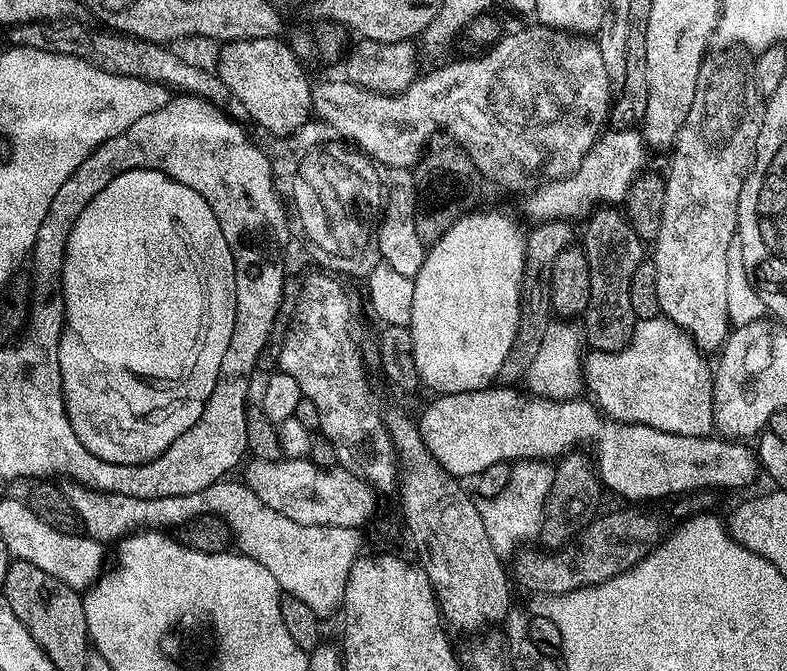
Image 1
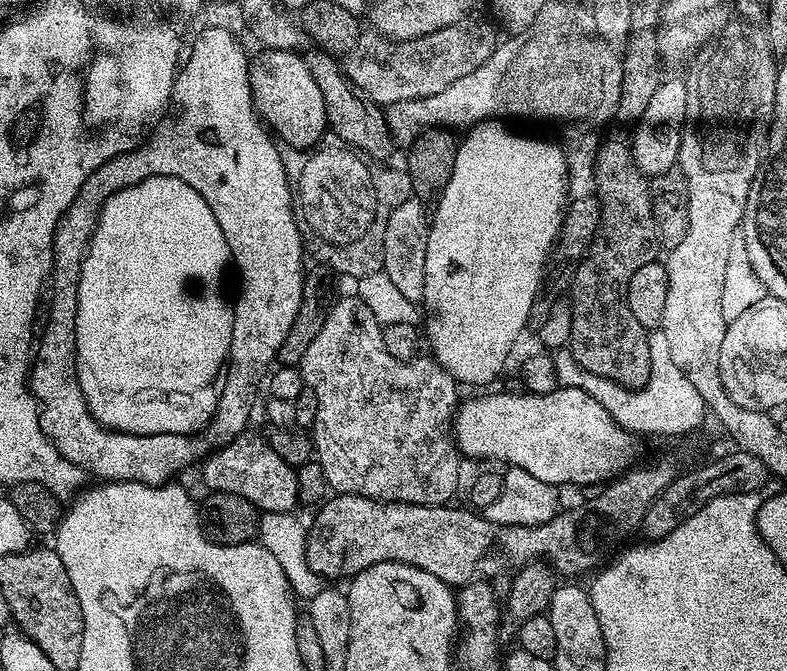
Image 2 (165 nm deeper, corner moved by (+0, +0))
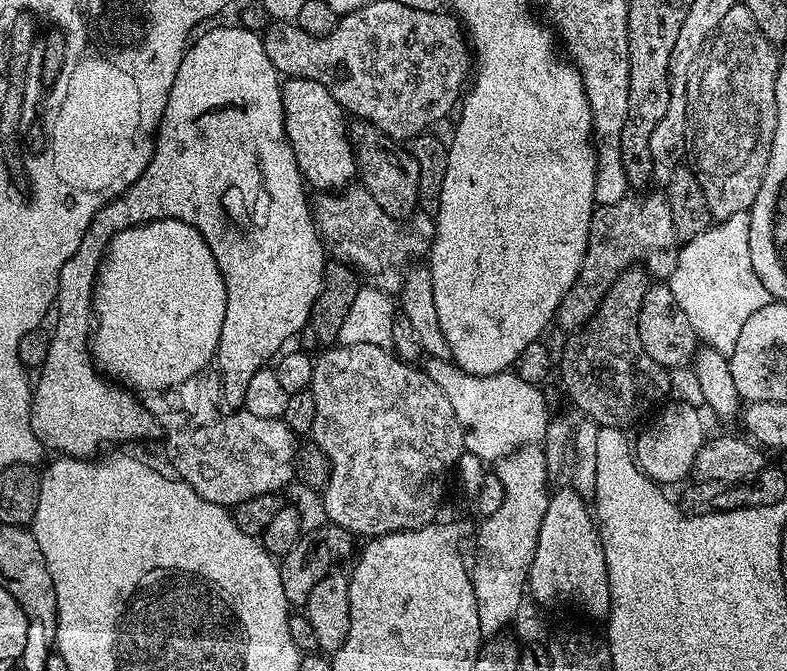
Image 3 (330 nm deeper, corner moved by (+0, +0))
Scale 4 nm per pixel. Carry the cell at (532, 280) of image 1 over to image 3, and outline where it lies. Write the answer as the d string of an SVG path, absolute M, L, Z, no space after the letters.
M663 191L656 192L653 196L644 196L641 200L625 198L614 202L613 205L599 205L592 209L590 230L588 231L588 249L584 255L587 263L580 269L580 277L577 278L575 287L577 289L588 288L589 309L595 310L600 305L602 297L610 290L610 286L625 270L633 267L637 262L644 262L640 260L648 260L646 268L653 277L668 278L675 273L677 255L678 241L674 234L674 222L670 218L668 198Z

